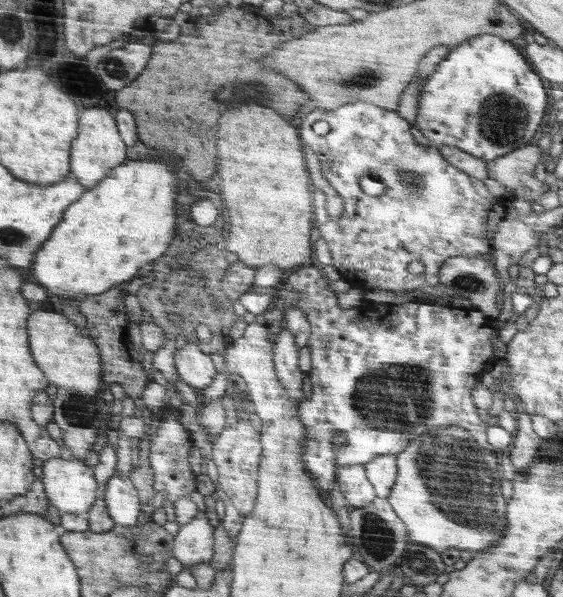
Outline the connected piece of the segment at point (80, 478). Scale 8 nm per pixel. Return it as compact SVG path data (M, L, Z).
M60 456L42 463L43 475L41 481L49 503L59 509L60 514L82 514L91 509L96 502L96 491L99 485L95 480L93 468L78 459L68 460Z

